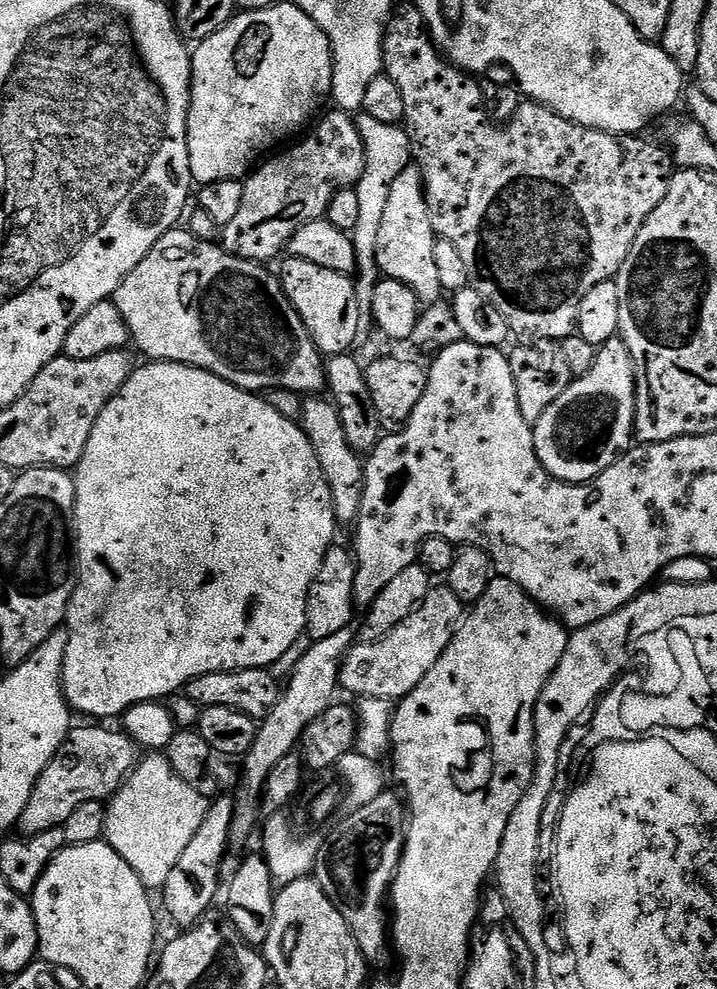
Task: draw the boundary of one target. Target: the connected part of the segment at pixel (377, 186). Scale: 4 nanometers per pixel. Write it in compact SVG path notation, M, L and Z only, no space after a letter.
M361 113L356 121L359 133L362 134L366 162L363 176L355 187L361 207L360 217L350 235L355 246L356 297L361 315L366 316L372 311L374 290L382 278L380 267L377 265L377 240L379 227L382 226L383 211L386 210L386 201L390 194L390 186L398 178L398 174L404 172L411 165L414 157L411 135L403 127L380 122L364 113Z

